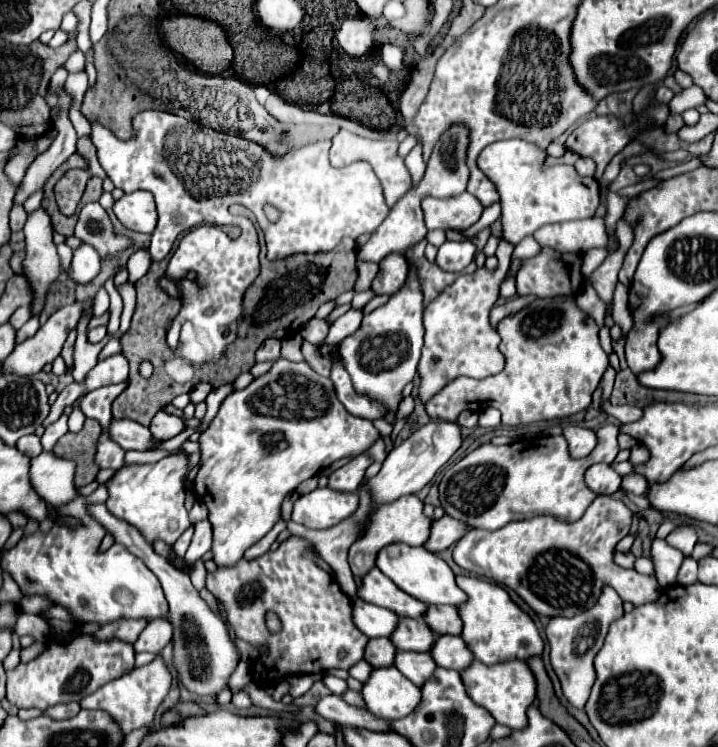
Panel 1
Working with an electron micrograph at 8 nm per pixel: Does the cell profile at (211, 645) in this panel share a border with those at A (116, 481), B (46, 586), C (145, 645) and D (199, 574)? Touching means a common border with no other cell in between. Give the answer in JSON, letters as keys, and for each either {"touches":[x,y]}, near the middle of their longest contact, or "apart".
{"A":{"touches":[127,523]},"B":{"touches":[150,570]},"C":{"touches":[172,627]},"D":{"touches":[191,582]}}

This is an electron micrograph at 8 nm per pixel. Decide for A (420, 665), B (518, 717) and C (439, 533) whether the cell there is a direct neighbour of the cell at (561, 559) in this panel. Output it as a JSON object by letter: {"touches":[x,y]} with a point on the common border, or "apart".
{"A":"apart","B":"apart","C":{"touches":[463,536]}}

